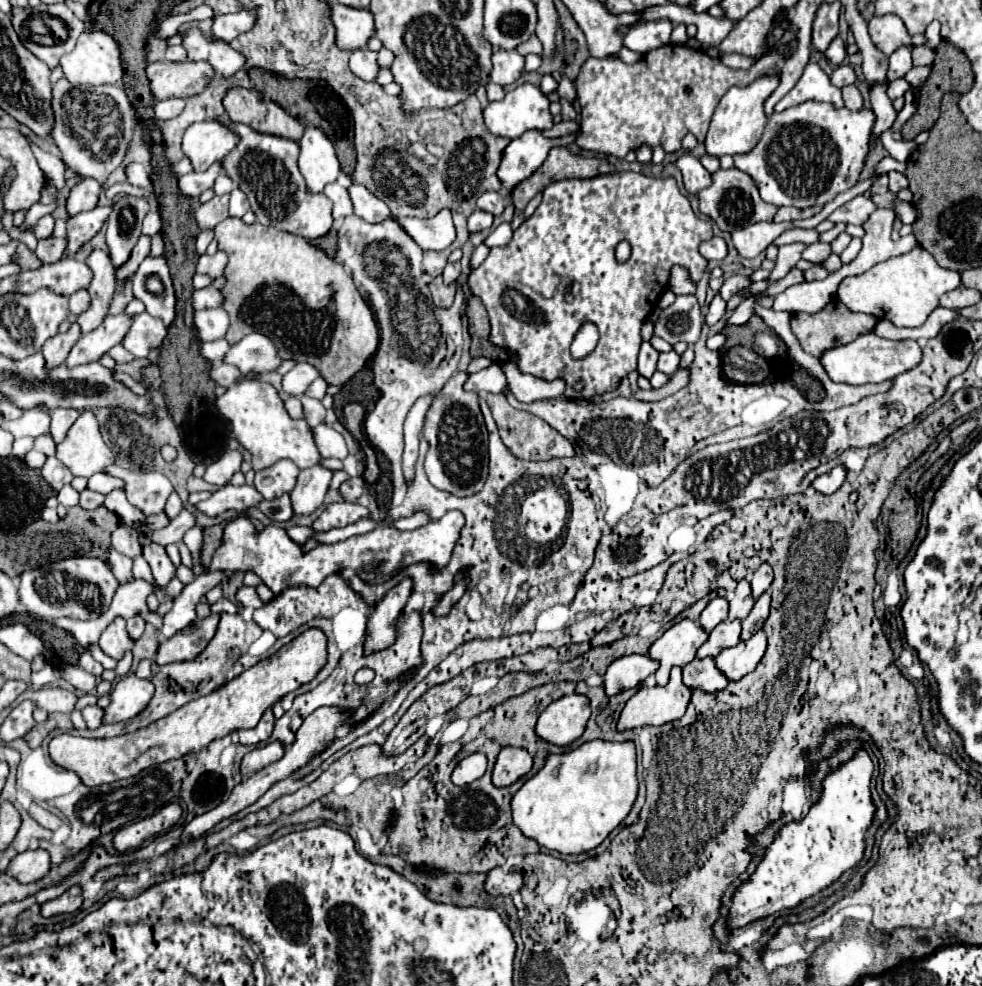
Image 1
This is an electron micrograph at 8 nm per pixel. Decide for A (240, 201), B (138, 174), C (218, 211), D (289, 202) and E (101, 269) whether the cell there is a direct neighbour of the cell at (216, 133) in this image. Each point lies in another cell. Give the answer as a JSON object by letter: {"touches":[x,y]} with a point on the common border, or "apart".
{"A":"apart","B":"apart","C":"apart","D":{"touches":[236,145]},"E":"apart"}

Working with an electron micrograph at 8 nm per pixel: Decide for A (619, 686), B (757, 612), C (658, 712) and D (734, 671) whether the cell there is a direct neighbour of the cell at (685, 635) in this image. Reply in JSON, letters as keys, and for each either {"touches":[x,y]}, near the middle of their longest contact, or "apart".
{"A":{"touches":[655,661]},"B":"apart","C":{"touches":[669,675]},"D":"apart"}

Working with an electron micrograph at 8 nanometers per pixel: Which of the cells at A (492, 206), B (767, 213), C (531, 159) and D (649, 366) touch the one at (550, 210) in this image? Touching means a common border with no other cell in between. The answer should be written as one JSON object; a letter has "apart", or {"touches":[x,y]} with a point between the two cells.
{"A":"apart","B":{"touches":[708,219]},"C":"apart","D":{"touches":[638,355]}}

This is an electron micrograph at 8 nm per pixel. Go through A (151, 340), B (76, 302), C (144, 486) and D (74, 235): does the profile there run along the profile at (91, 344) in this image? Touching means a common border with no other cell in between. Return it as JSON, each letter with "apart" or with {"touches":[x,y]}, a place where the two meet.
{"A":{"touches":[127,330]},"B":"apart","C":"apart","D":"apart"}

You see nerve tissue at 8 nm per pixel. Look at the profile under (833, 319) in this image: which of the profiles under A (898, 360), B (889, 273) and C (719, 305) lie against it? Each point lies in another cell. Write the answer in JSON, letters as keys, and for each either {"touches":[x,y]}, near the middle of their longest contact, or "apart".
{"A":{"touches":[846,343]},"B":{"touches":[856,311]},"C":"apart"}

